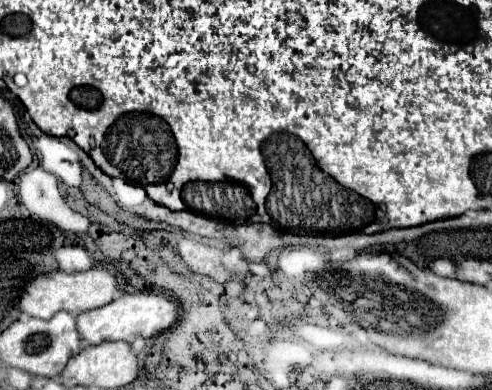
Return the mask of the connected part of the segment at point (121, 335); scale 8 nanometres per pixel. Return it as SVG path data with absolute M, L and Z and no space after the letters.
M124 293L112 303L90 309L76 317L76 325L80 337L86 345L100 345L102 341L128 341L132 343L136 337L156 337L170 329L178 319L178 307L158 293Z

